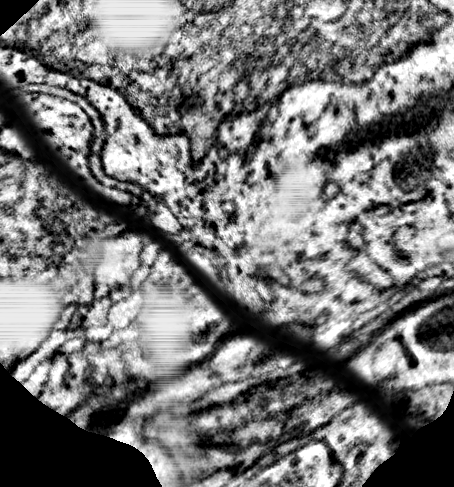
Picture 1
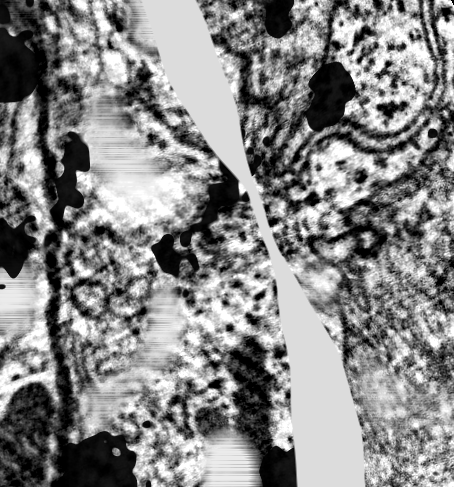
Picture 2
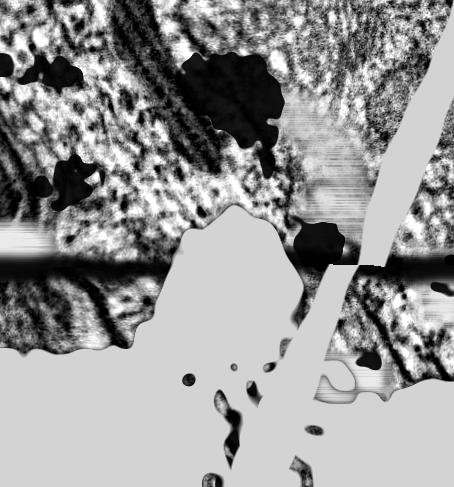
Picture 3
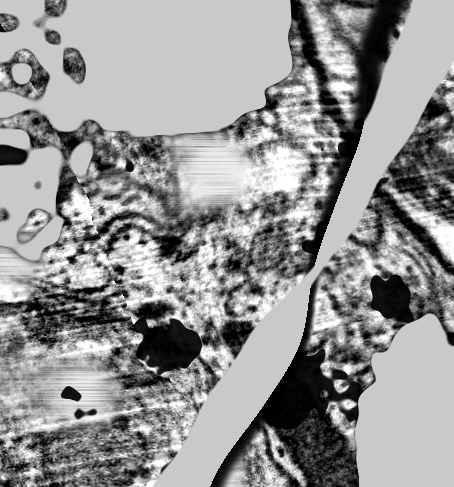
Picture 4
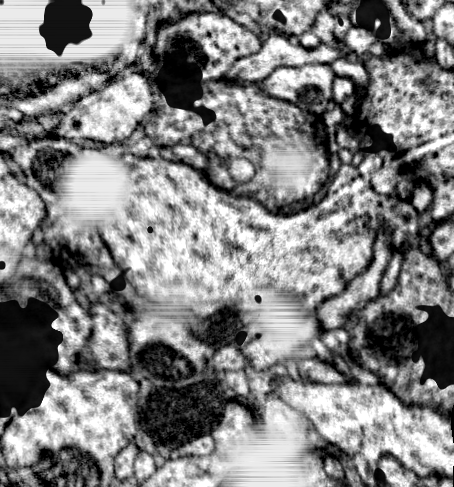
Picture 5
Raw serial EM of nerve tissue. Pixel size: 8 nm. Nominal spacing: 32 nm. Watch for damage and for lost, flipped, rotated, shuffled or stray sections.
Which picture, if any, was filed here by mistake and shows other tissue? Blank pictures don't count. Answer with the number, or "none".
5

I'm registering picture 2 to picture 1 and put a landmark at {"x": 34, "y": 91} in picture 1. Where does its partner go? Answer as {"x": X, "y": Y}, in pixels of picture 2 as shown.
{"x": 437, "y": 86}

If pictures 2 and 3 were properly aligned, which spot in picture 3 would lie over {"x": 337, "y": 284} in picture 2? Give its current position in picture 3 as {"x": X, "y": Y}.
{"x": 281, "y": 177}

